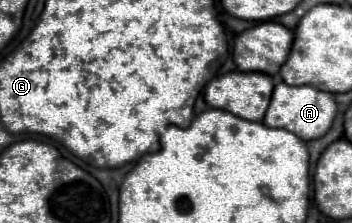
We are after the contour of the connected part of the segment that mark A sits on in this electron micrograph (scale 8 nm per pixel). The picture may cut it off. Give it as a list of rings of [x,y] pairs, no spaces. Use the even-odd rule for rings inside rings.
[[[278,81],[274,87],[274,93],[272,93],[272,101],[266,111],[264,123],[268,127],[282,127],[282,129],[298,135],[302,141],[312,141],[312,139],[320,139],[328,133],[334,117],[336,117],[336,101],[334,101],[332,93],[320,91],[312,85],[290,87],[284,81]]]

